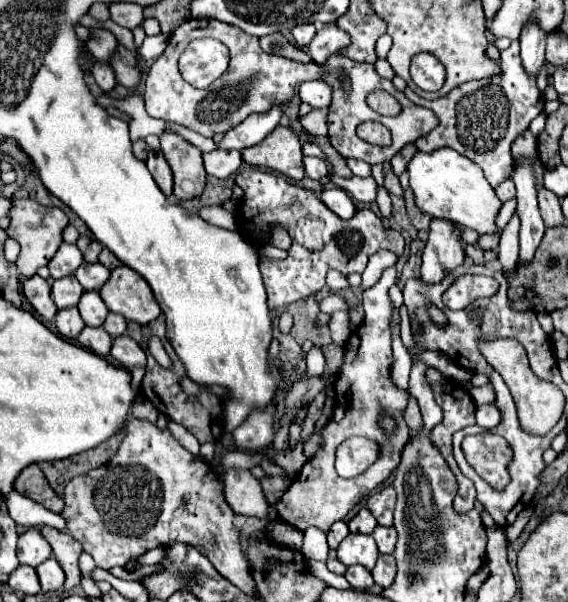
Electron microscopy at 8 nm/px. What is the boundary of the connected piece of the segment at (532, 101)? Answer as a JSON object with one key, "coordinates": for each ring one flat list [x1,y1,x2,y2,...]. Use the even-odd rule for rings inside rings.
{"coordinates":[[513,40,511,47,503,51,501,59,501,73,479,79,479,81,469,81,453,91,449,91,445,97,427,101,417,97,409,87,404,91,408,99,415,105,431,109,439,117,439,125,426,136,420,137,415,145,418,150,431,153,433,149,439,147,451,147,463,157,471,159,477,163,485,179,489,181,491,187,497,187,503,183,503,179,509,179,513,171,513,159,511,159,511,143,529,129,529,123,543,111,543,95,535,85,535,79,529,77,521,65,520,43],[461,105,461,127,457,127,457,107]]}

